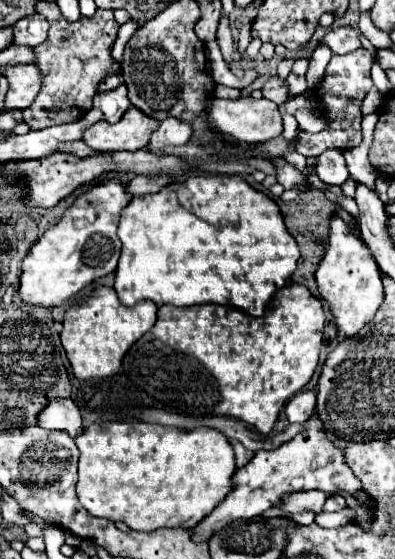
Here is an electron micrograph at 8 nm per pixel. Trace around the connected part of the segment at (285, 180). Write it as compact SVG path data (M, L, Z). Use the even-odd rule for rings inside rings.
M271 158L271 160L273 160L275 166L277 166L277 182L279 182L285 190L293 188L295 184L299 184L299 186L303 188L305 178L303 178L291 164L287 164L283 158Z

